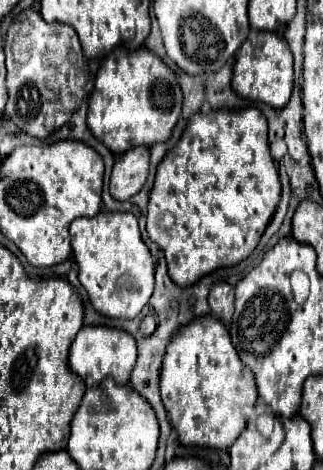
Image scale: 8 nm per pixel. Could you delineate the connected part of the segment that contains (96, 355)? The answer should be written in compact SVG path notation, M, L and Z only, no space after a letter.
M83 326L83 330L73 340L69 352L71 368L85 380L87 386L99 386L107 376L111 376L117 384L127 384L129 374L135 366L135 358L137 358L137 348L133 336L125 334L123 330L107 326Z

